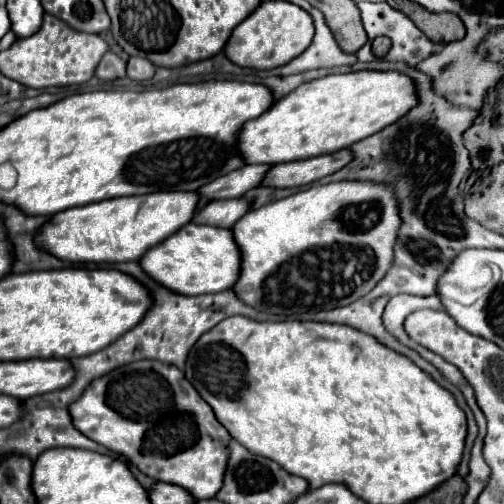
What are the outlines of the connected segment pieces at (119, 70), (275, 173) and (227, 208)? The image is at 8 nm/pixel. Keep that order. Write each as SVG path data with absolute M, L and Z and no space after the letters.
M106 52L96 68L96 76L106 82L116 80L116 78L124 78L126 76L126 62L122 58L118 58L114 52Z
M338 150L326 156L276 164L268 170L268 174L264 174L260 186L270 186L270 188L306 186L340 170L344 164L348 164L348 160L352 160L352 154L348 150Z
M242 198L234 200L212 200L192 216L194 224L206 224L216 228L232 228L248 212L248 202Z

